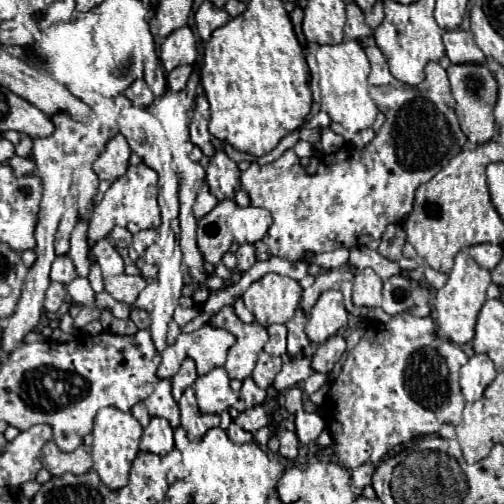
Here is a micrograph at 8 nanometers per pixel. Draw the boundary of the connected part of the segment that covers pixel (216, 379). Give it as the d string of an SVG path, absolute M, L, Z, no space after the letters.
M214 367L210 373L194 381L198 407L202 413L222 413L230 409L238 395L230 389L230 379L222 367Z

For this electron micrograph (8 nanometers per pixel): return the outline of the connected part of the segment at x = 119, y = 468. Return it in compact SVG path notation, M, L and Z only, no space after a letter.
M102 407L94 419L92 429L92 459L94 471L100 475L102 483L110 489L120 489L128 483L128 473L134 457L138 455L138 441L142 435L142 425L132 417L132 413L124 413L116 407Z

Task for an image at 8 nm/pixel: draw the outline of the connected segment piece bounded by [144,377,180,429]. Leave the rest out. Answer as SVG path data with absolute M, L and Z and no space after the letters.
M160 379L154 393L144 401L148 407L148 413L152 417L164 417L170 421L170 425L176 429L180 425L180 413L178 405L172 397L172 379Z

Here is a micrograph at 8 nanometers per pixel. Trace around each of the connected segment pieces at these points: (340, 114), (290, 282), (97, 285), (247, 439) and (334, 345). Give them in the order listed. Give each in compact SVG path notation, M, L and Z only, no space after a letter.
M342 41L336 45L320 45L316 49L316 65L318 65L318 87L320 87L320 109L330 115L332 121L340 123L348 131L362 131L372 127L378 107L368 93L368 73L370 63L358 41Z
M268 273L248 287L242 301L248 311L256 315L258 323L268 327L272 323L286 323L300 305L300 295L302 287L298 281L286 275Z
M92 261L92 265L90 265L90 277L88 279L90 279L90 285L92 285L92 289L96 293L104 289L104 285L102 285L102 271L100 271L100 265L96 261Z
M234 421L230 423L230 427L226 429L226 435L230 437L230 441L234 441L236 445L242 445L242 443L254 443L254 433L250 431L244 431L240 425L236 425Z
M334 335L332 339L328 339L328 343L322 343L312 359L312 367L314 371L320 373L330 373L332 367L340 361L342 353L346 351L346 339L340 335Z

